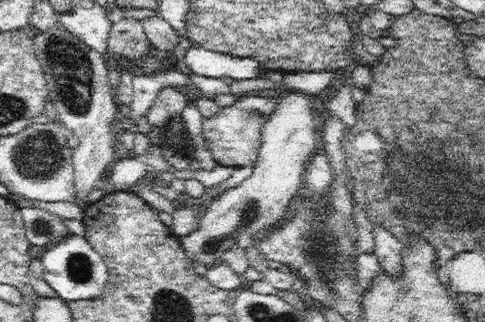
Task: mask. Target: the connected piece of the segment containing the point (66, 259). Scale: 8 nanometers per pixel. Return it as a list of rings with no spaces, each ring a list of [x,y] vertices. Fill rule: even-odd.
[[[71,233],[64,236],[57,245],[45,248],[40,259],[43,278],[64,303],[94,299],[103,294],[109,278],[107,264],[84,236]]]

